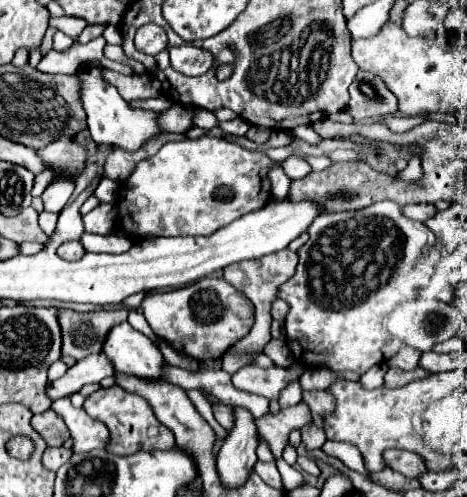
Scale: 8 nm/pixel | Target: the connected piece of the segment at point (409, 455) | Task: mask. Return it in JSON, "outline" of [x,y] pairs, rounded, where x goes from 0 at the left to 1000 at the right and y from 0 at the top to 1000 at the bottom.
{"outline":[[[831,905],[822,913],[822,922],[831,926],[831,938],[861,950],[874,962],[899,962],[908,950],[916,950],[912,930],[899,913],[891,909],[874,909],[874,905]]]}

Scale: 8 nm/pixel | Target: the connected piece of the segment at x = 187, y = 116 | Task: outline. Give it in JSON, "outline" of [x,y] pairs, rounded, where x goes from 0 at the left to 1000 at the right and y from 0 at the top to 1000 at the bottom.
{"outline":[[[368,209],[360,221],[343,225],[338,249],[351,254],[351,266],[394,270],[411,254],[411,217]]]}

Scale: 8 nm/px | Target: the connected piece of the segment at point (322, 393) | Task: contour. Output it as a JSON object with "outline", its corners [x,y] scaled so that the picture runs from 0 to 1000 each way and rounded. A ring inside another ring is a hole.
{"outline":[[[698,785],[651,787],[647,805],[664,817],[677,857],[690,857],[690,841],[702,837],[715,821],[715,799]]]}

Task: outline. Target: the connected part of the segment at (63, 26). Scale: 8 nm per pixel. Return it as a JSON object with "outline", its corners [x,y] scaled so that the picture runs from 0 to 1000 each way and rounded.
{"outline":[[[133,32],[133,36],[107,36],[107,52],[133,60],[137,68],[154,72],[154,80],[163,80],[163,72],[176,64],[176,56],[184,52],[176,40],[163,40],[163,36],[146,36],[146,32]]]}

